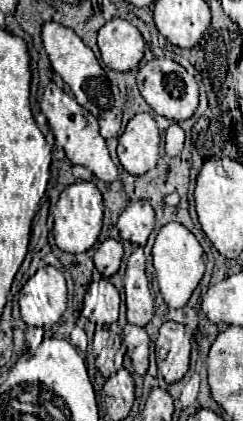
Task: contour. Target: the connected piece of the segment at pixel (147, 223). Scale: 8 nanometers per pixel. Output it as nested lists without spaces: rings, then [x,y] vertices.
[[[130,202],[128,208],[118,218],[120,236],[134,244],[146,244],[150,232],[154,230],[154,210],[148,202]]]

